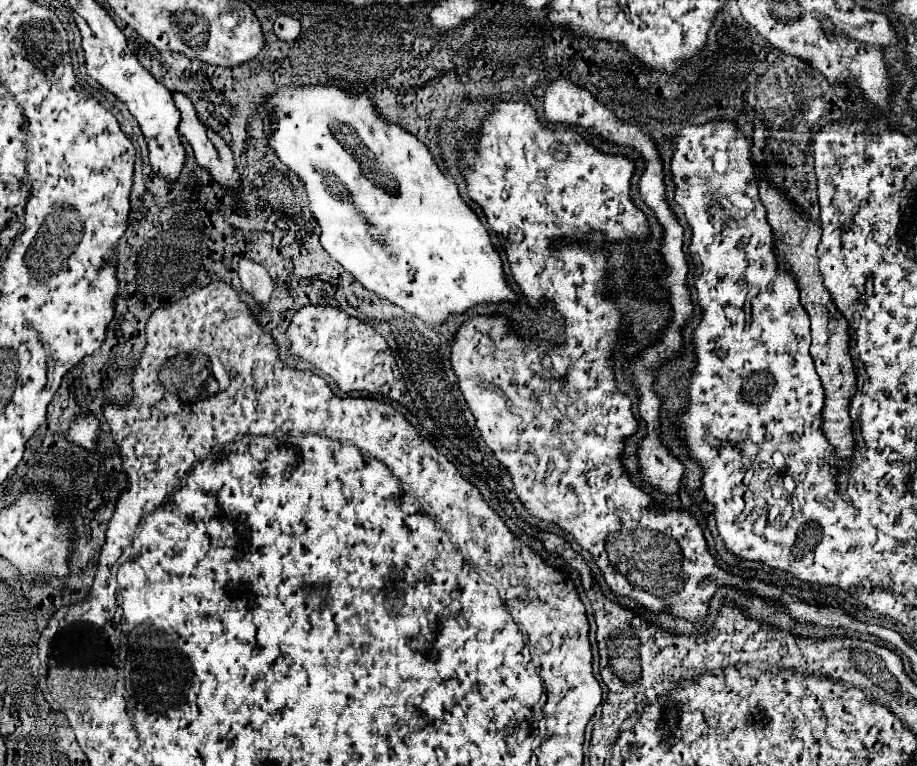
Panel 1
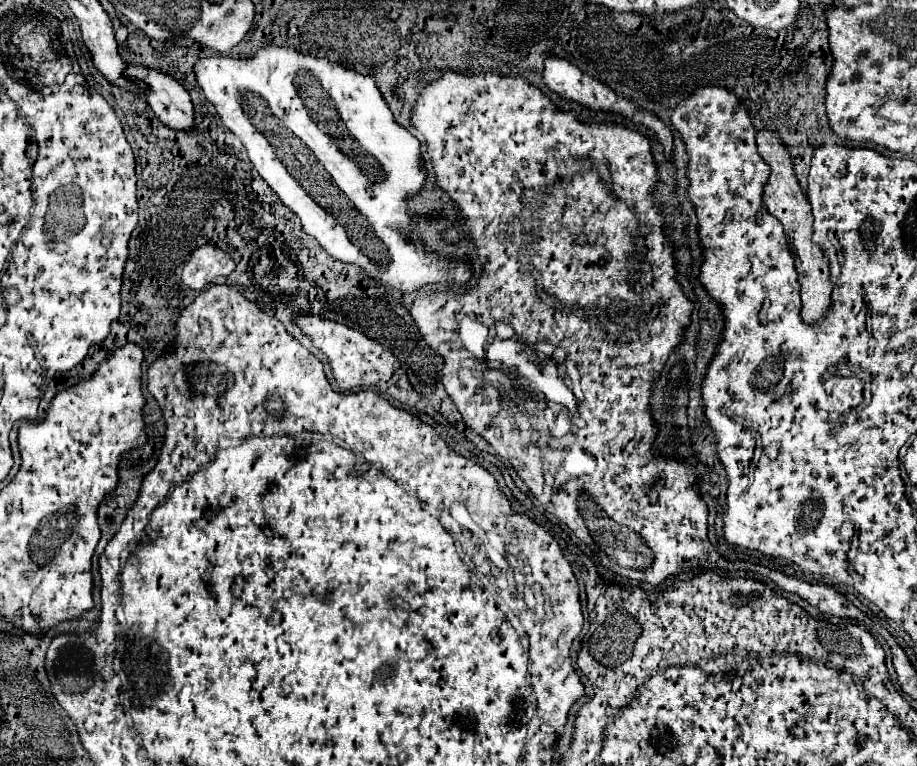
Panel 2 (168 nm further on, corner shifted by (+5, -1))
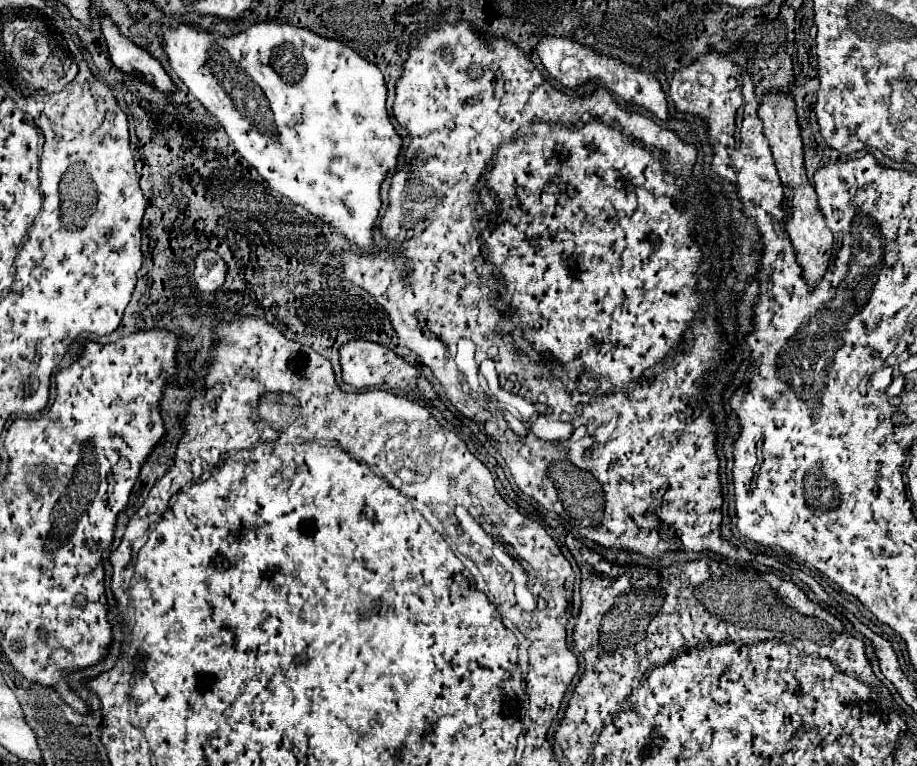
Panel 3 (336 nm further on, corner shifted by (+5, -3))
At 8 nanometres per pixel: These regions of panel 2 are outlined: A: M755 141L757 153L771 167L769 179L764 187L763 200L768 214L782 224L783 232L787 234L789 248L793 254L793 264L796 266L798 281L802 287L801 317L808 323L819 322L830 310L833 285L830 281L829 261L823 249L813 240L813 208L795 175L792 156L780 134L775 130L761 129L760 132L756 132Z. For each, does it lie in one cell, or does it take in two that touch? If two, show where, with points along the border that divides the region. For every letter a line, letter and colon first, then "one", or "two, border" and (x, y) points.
A: one

